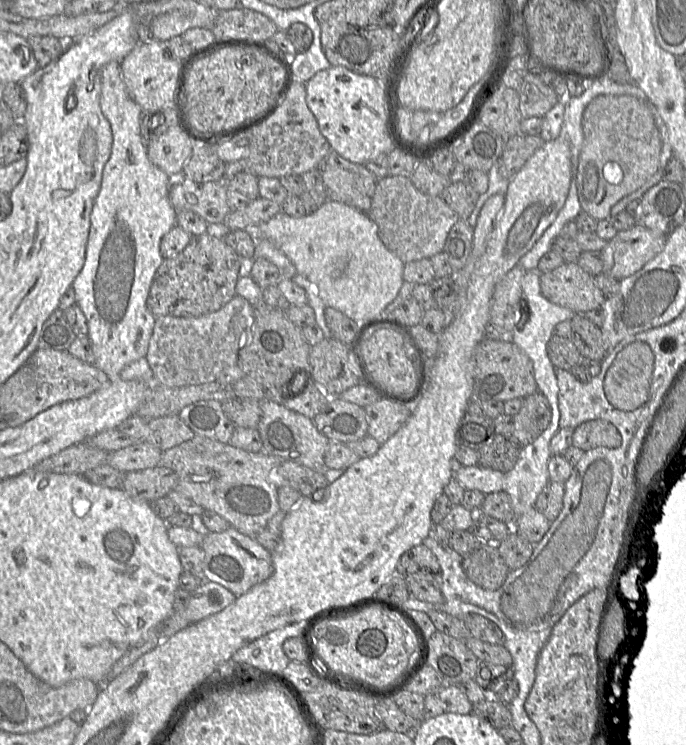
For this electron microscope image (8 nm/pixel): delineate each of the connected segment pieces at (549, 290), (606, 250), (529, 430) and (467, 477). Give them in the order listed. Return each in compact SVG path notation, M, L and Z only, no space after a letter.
M563 263L556 269L540 273L542 295L551 303L585 314L602 307L606 298L595 285L593 276L578 264Z
M641 225L618 231L601 250L603 273L617 280L635 274L663 250L667 236Z
M541 392L523 399L520 411L513 417L513 437L526 446L536 440L549 426L552 412L549 401Z
M475 465L462 466L453 474L453 478L465 490L478 490L484 495L488 495L503 491L504 475L498 471Z

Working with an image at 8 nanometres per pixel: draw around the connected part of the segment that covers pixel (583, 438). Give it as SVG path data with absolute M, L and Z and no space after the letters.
M604 420L584 422L572 434L572 445L584 452L597 447L616 448L620 444L620 433L613 424Z

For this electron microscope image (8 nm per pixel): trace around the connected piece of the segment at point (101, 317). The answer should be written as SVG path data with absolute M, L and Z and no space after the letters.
M111 61L107 63L101 69L101 96L100 96L100 108L103 115L109 121L112 131L112 149L111 154L106 162L99 193L94 200L93 207L90 215L90 231L88 236L88 242L86 246L86 257L84 265L76 276L72 283L72 287L75 291L75 303L80 307L84 313L87 325L88 325L88 337L91 342L92 351L95 357L94 365L102 370L108 377L119 377L120 372L134 361L146 357L149 348L149 341L152 336L156 317L149 311L147 307L147 298L150 291L150 287L154 278L154 275L163 261L163 257L160 253L160 241L166 233L168 233L177 224L177 212L173 208L169 200L169 189L172 184L172 180L165 172L155 166L148 158L147 145L144 144L141 131L140 131L140 119L143 114L139 105L130 97L125 83L121 75L121 61Z

